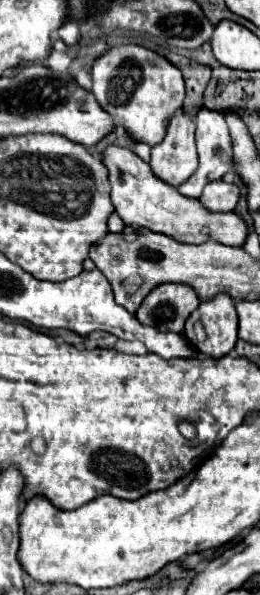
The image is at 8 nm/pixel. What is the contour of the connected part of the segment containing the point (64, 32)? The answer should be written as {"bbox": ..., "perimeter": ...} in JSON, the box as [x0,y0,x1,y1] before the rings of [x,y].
{"bbox":[58,20,80,46],"perimeter":[[[68,20],[68,22],[58,30],[58,36],[64,40],[66,46],[76,46],[78,36],[80,36],[80,32],[78,32],[78,24],[76,24],[74,20]]]}

